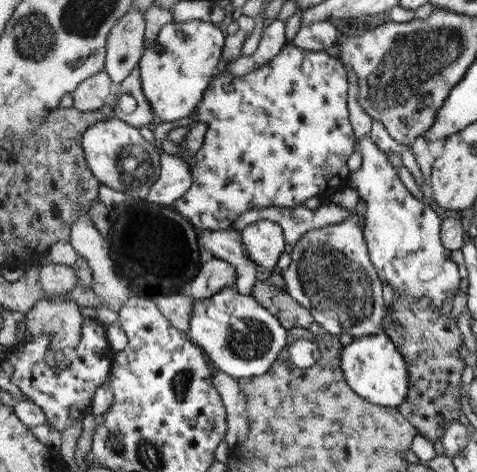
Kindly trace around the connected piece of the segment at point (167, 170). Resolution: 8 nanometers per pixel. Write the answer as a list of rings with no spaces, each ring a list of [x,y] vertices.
[[[163,153],[160,155],[160,177],[149,190],[147,201],[171,207],[175,200],[189,190],[191,182],[193,175],[190,165],[175,155]]]

